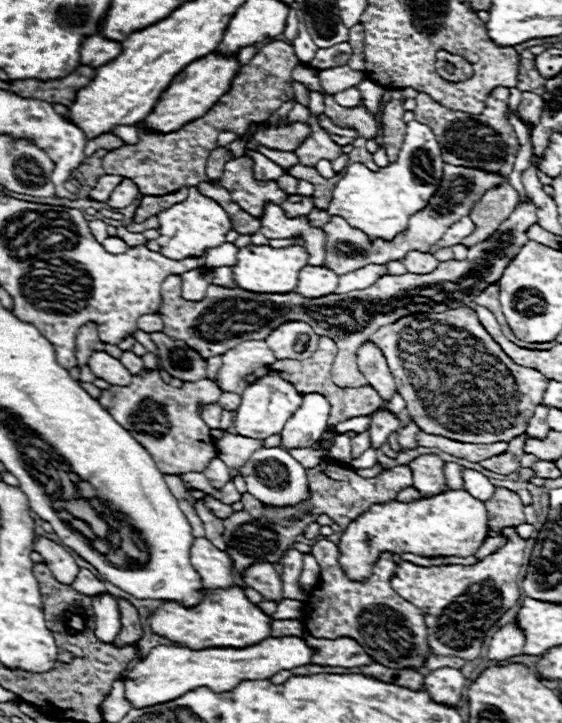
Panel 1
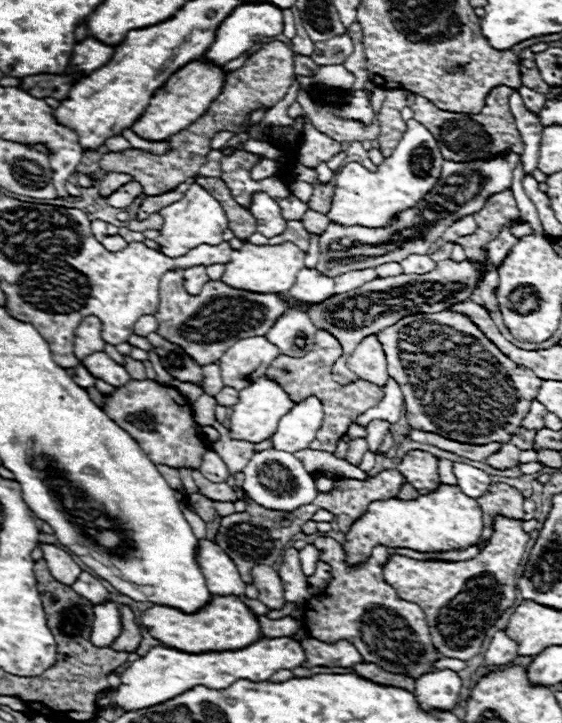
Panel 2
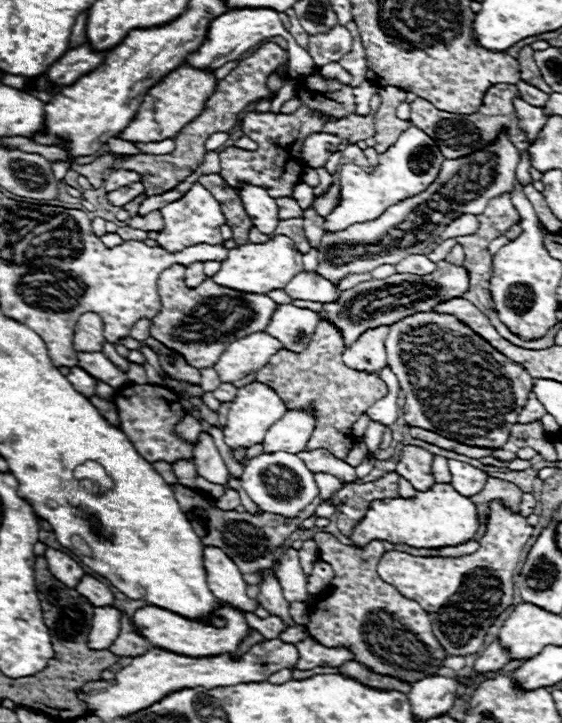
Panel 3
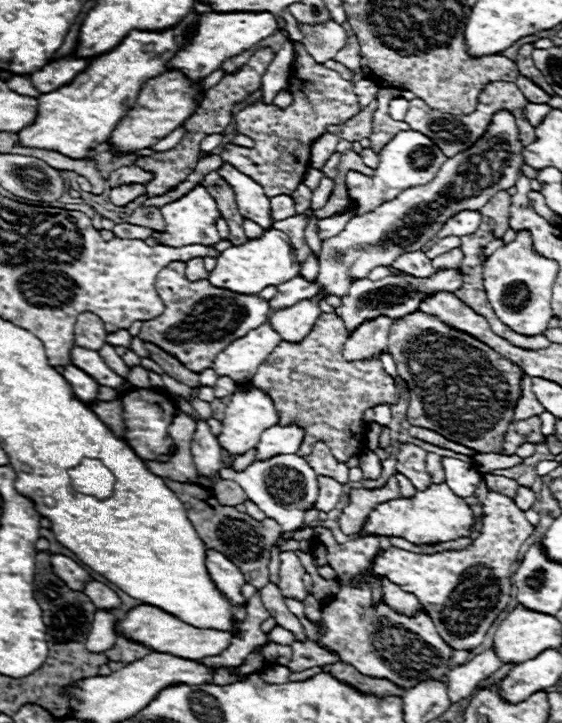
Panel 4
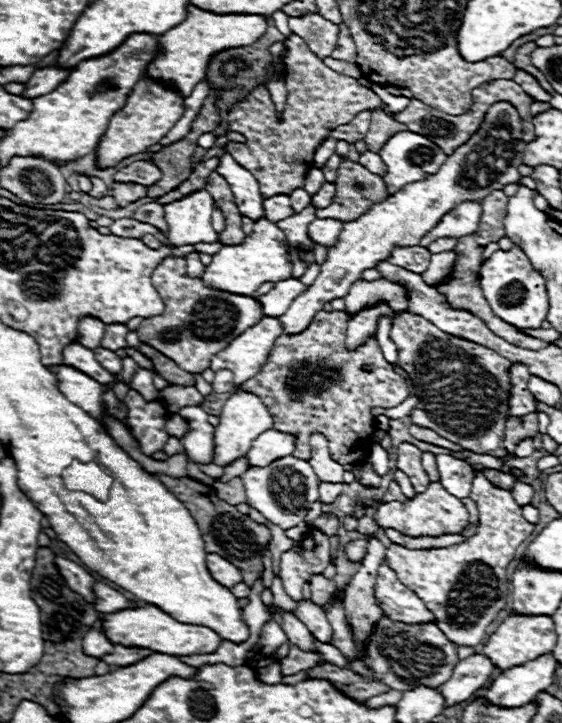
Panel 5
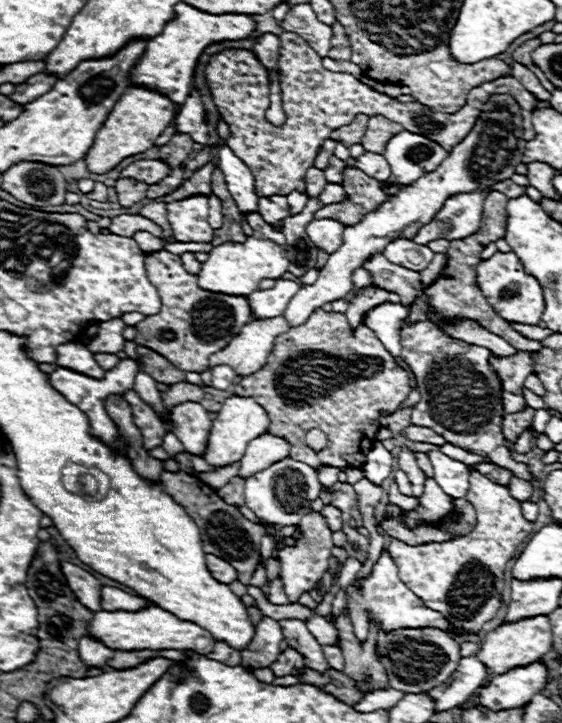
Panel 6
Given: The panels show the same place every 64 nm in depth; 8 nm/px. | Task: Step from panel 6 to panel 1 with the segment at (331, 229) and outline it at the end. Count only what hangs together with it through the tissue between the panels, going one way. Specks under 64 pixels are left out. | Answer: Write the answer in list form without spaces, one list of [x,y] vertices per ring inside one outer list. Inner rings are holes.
[[[412,120],[406,126],[406,136],[396,162],[390,162],[378,172],[372,172],[358,162],[344,168],[342,178],[334,188],[328,214],[344,218],[350,226],[360,228],[370,238],[392,238],[406,230],[410,214],[422,210],[434,196],[436,188],[440,186],[442,166],[444,162],[436,136],[428,126]]]

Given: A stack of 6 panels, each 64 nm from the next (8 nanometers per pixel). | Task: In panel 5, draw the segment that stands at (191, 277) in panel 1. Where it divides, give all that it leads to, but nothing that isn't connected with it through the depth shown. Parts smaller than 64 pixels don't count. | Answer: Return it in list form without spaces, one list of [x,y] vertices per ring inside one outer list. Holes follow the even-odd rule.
[[[188,254],[188,256],[186,256],[186,270],[188,270],[190,276],[196,276],[196,278],[202,276],[202,272],[204,272],[204,264],[200,262],[198,254]]]

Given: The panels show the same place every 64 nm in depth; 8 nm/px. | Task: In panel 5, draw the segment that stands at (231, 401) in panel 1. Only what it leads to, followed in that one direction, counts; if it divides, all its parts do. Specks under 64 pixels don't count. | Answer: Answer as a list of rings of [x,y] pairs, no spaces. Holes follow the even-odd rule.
[[[216,370],[212,390],[222,394],[222,392],[232,392],[234,390],[234,376],[230,370]]]

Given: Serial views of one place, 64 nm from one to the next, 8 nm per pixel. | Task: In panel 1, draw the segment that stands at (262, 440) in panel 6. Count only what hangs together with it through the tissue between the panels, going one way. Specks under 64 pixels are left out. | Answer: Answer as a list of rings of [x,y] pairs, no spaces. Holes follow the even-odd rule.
[[[306,394],[300,408],[288,418],[284,430],[280,432],[280,448],[308,448],[326,430],[330,404],[320,394]]]

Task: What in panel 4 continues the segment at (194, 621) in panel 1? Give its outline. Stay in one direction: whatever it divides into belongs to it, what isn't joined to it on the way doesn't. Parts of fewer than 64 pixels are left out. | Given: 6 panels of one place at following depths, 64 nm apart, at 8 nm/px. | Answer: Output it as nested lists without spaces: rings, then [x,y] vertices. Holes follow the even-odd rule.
[[[148,604],[136,606],[130,612],[126,612],[122,618],[118,618],[116,634],[126,636],[128,640],[136,640],[136,642],[140,642],[140,644],[144,644],[156,652],[168,652],[172,656],[180,656],[180,658],[188,658],[188,660],[196,660],[196,658],[204,658],[204,656],[216,656],[232,640],[230,632],[190,626],[190,624],[178,620],[176,616],[164,612],[156,606],[148,606]]]

